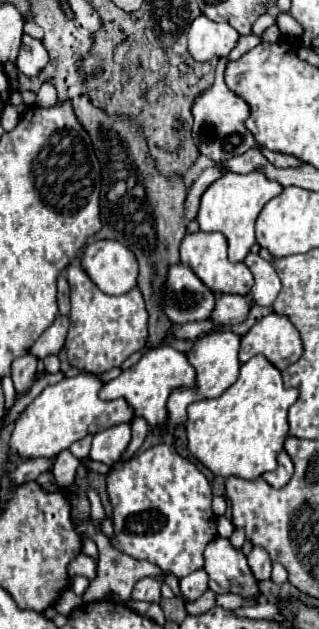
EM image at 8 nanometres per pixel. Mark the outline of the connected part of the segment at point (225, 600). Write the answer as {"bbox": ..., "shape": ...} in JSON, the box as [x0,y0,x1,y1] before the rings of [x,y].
{"bbox":[216,593,254,609],"shape":[[[228,593],[228,595],[218,595],[216,597],[216,605],[220,605],[220,607],[224,607],[224,609],[238,609],[238,607],[242,607],[242,605],[252,605],[254,601],[246,601],[246,599],[242,599],[240,595],[232,595],[232,593]]]}

